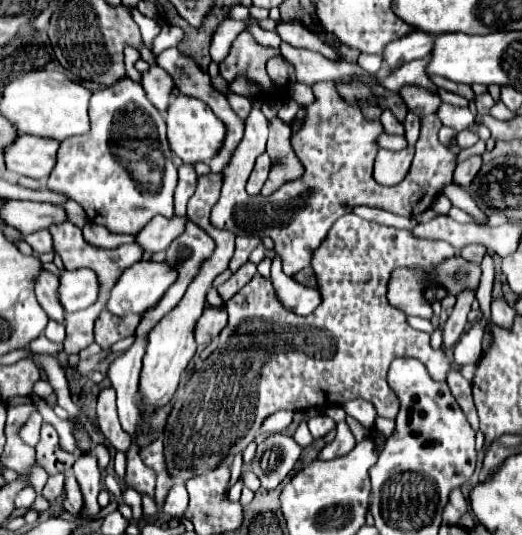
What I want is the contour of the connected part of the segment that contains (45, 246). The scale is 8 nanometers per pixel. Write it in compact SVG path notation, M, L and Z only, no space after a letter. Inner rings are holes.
M45 229L45 231L39 231L39 233L33 233L33 235L27 235L27 237L23 237L23 239L33 247L33 251L35 251L37 255L53 251L53 241L51 241L51 235L49 235L47 229Z

